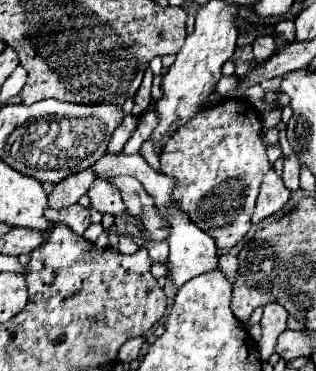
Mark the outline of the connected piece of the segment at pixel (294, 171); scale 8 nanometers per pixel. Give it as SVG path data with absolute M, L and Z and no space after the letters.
M280 131L280 145L284 151L284 173L282 179L290 191L298 189L300 183L300 165L296 161L296 153L292 153L292 147L286 141L286 131Z

